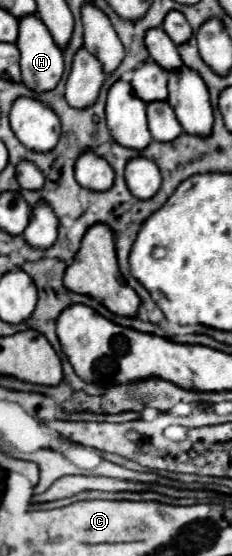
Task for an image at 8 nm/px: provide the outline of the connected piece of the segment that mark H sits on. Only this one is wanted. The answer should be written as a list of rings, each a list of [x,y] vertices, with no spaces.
[[[23,16],[19,20],[19,38],[17,38],[17,48],[21,52],[21,74],[23,74],[23,84],[35,92],[45,92],[55,88],[59,78],[63,76],[63,52],[55,44],[51,32],[43,24],[43,20],[35,16]]]

